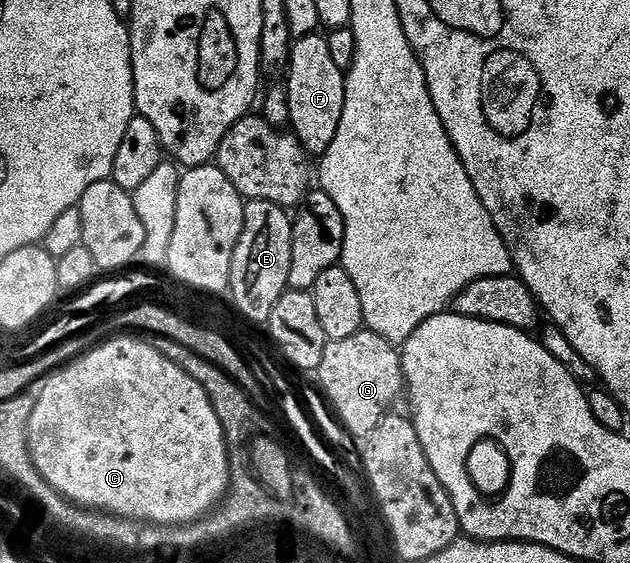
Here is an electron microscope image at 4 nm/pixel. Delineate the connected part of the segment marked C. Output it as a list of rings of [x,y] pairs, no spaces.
[[[128,333],[112,338],[116,339],[110,340],[109,343],[101,342],[92,350],[84,352],[79,359],[53,371],[43,380],[28,426],[28,452],[32,455],[38,473],[64,499],[97,513],[135,519],[157,527],[178,527],[211,515],[228,494],[232,481],[232,466],[229,463],[228,442],[224,436],[222,421],[218,421],[218,413],[210,397],[202,389],[202,385],[198,385],[198,381],[190,377],[190,373],[183,371],[173,359],[163,355],[151,342]]]

